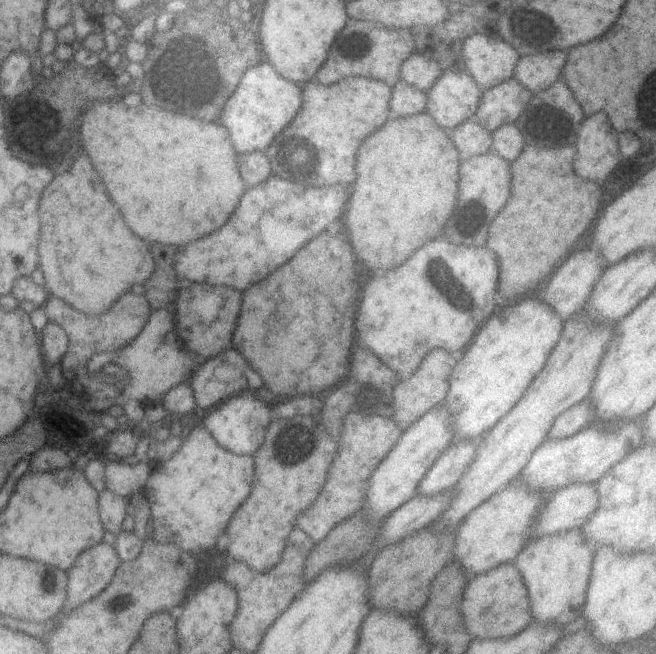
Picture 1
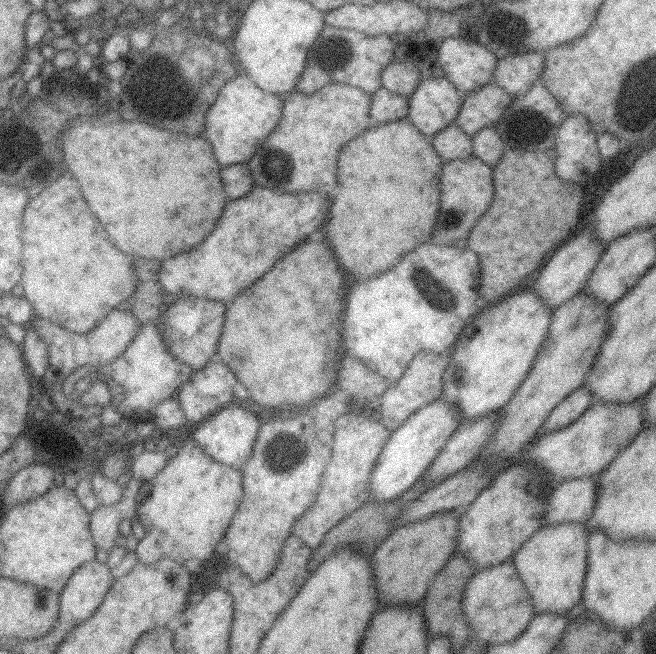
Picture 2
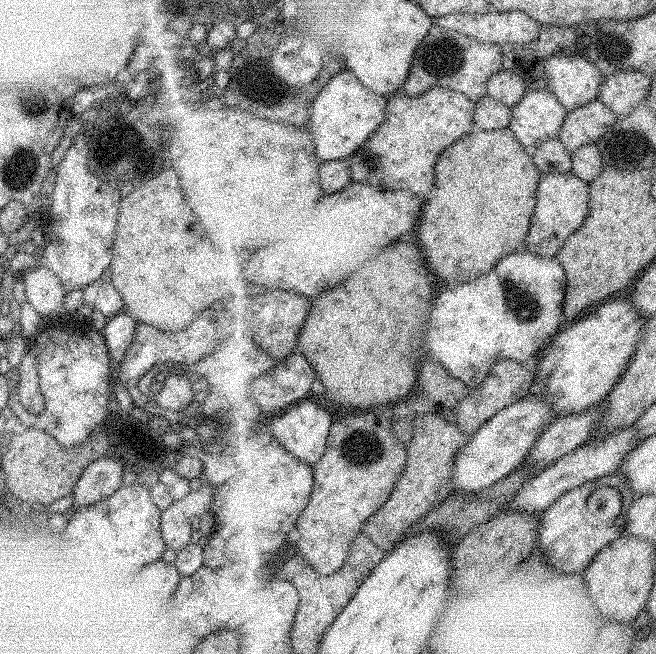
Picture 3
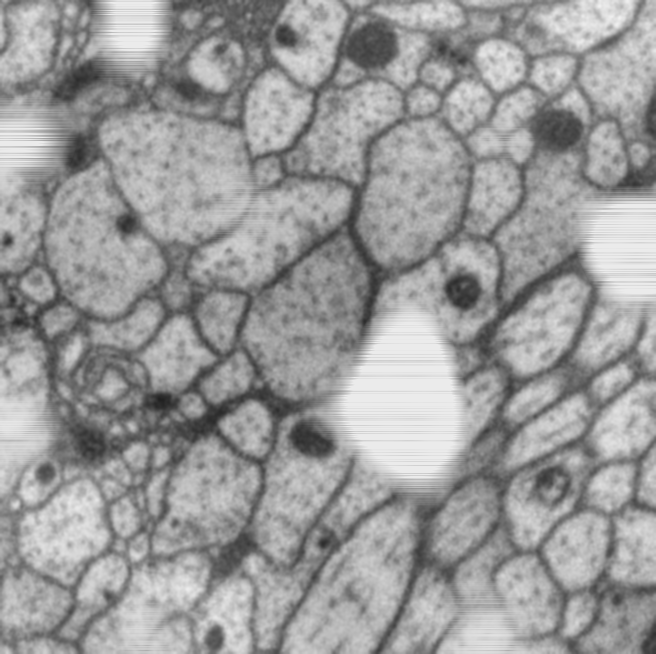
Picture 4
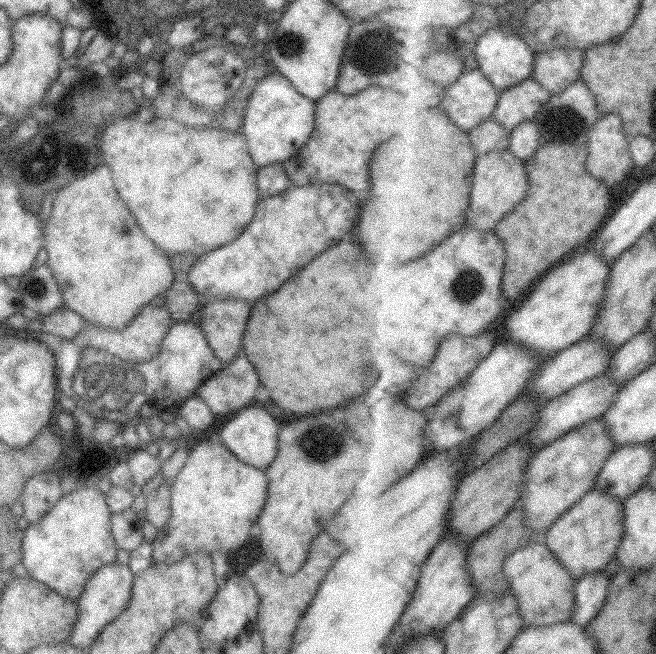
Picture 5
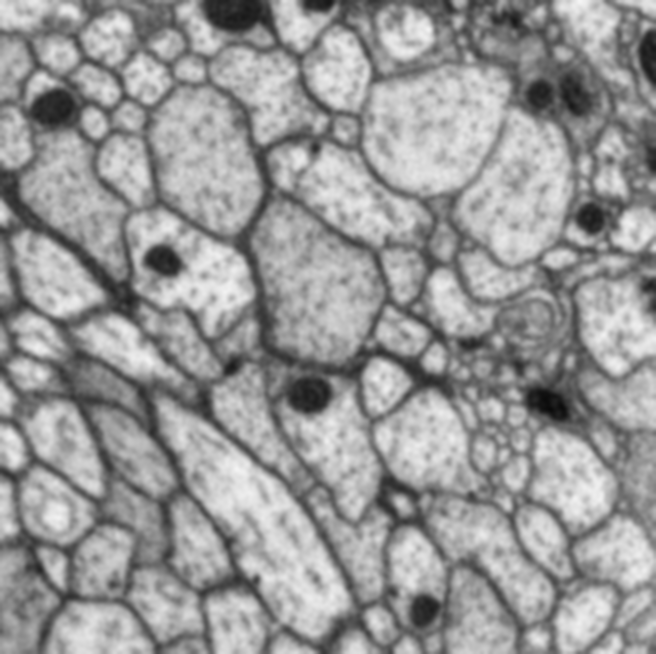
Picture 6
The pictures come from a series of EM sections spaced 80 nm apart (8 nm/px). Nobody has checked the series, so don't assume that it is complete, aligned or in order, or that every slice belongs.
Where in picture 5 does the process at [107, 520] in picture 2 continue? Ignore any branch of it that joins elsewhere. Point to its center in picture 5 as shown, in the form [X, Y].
[126, 528]

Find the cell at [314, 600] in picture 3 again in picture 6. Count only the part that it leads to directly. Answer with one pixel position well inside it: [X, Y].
[360, 547]

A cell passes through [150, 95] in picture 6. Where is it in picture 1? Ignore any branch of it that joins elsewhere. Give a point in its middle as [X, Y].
[453, 99]

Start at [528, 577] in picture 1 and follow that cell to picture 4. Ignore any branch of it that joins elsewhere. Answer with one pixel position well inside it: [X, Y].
[576, 553]

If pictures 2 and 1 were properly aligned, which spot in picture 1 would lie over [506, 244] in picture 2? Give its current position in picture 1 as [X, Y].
[527, 242]

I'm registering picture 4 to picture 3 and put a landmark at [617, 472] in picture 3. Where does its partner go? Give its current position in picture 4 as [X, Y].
[561, 452]

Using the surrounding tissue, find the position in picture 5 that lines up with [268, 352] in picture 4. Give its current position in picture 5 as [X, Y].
[267, 359]

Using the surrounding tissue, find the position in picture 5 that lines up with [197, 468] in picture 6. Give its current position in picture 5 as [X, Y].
[450, 494]

